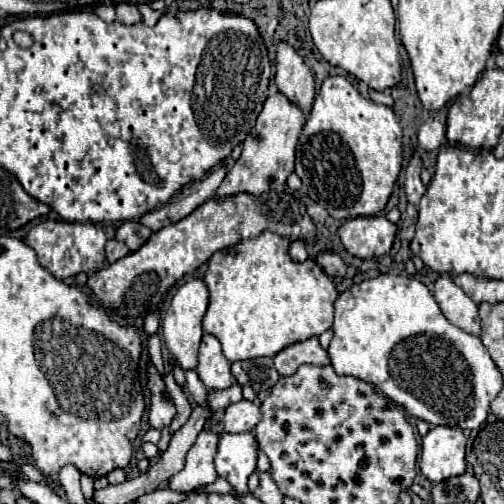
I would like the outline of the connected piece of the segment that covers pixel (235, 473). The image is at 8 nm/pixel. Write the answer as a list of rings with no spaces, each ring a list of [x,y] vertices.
[[[224,433],[218,441],[214,465],[234,489],[236,497],[250,495],[248,475],[256,471],[256,437],[254,433]]]

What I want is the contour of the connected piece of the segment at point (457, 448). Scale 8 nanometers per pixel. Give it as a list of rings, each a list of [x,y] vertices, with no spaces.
[[[432,427],[426,437],[422,437],[422,457],[420,457],[420,471],[432,481],[440,483],[450,477],[458,477],[466,471],[466,437],[462,429],[452,429],[452,427]]]

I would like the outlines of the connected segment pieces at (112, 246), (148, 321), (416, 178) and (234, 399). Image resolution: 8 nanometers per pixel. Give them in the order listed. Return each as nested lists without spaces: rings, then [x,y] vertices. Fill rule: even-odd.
[[[110,239],[110,241],[106,243],[106,261],[108,261],[108,263],[116,263],[118,259],[122,259],[122,257],[126,257],[126,255],[128,255],[128,249],[126,249],[126,245],[122,245],[120,241]]]
[[[154,309],[154,311],[150,311],[150,313],[146,315],[146,319],[144,319],[144,331],[146,331],[148,335],[152,335],[152,333],[158,331],[158,325],[160,325],[160,309]]]
[[[414,155],[414,157],[410,159],[410,163],[408,163],[408,167],[406,167],[406,181],[404,181],[404,189],[406,189],[408,203],[412,203],[414,207],[418,207],[418,201],[420,201],[420,197],[422,197],[424,191],[426,191],[424,183],[420,181],[420,169],[422,169],[420,157]]]
[[[234,383],[230,389],[224,391],[212,391],[208,405],[212,411],[224,411],[228,405],[238,403],[242,399],[242,387],[238,383]]]

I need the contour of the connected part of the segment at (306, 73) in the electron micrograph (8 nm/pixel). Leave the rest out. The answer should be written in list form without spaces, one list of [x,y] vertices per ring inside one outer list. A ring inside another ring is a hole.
[[[278,43],[278,57],[276,57],[276,73],[274,83],[282,95],[304,115],[312,111],[314,103],[314,75],[306,67],[304,59],[286,43]]]

